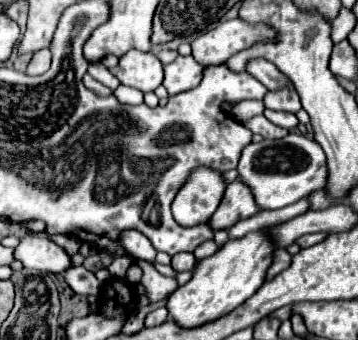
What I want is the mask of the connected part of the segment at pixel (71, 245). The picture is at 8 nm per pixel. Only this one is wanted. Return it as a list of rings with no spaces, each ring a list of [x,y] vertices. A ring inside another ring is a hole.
[[[46,236],[46,238],[54,240],[58,246],[62,246],[70,256],[78,254],[78,250],[80,250],[80,240],[76,236]]]

